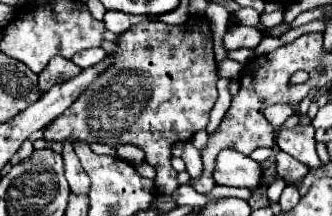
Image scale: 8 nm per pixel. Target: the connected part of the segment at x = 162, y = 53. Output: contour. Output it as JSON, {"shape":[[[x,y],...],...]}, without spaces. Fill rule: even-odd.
{"shape":[[[191,18],[181,25],[166,25],[166,23],[136,23],[126,33],[122,33],[116,41],[116,49],[108,55],[112,63],[104,69],[104,75],[98,75],[92,81],[88,91],[82,95],[52,123],[48,123],[44,131],[44,139],[54,143],[106,143],[112,147],[118,145],[136,145],[144,151],[146,163],[156,169],[156,187],[164,195],[172,195],[178,187],[176,169],[170,165],[170,149],[178,141],[188,141],[198,129],[208,125],[210,109],[216,101],[216,61],[214,61],[214,43],[212,31],[206,25],[200,25],[198,31],[186,31],[191,26]]]}

